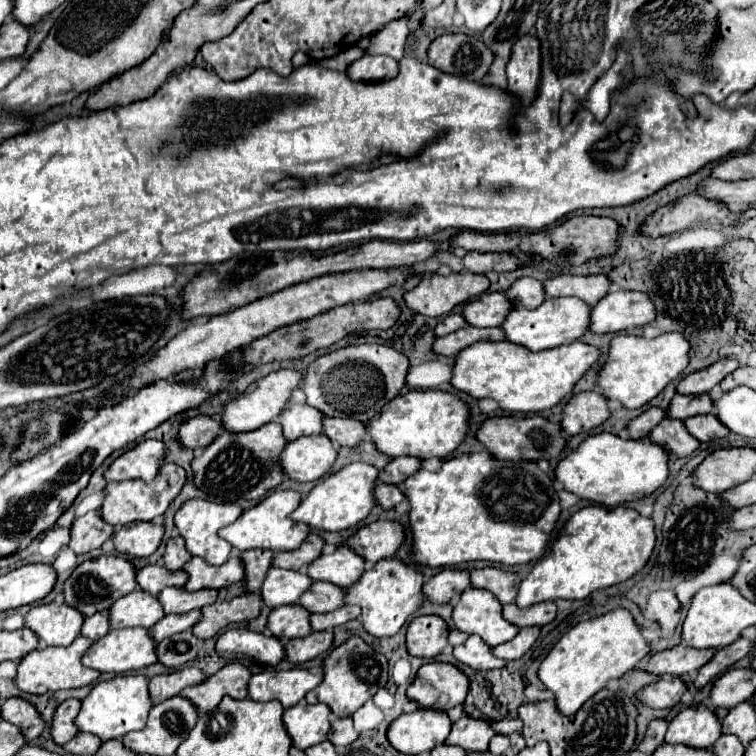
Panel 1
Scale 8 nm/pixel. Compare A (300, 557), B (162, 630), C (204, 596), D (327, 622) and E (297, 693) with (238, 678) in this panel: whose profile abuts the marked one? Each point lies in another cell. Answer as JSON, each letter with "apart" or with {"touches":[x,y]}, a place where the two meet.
{"A":"apart","B":"apart","C":"apart","D":"apart","E":{"touches":[247,685]}}

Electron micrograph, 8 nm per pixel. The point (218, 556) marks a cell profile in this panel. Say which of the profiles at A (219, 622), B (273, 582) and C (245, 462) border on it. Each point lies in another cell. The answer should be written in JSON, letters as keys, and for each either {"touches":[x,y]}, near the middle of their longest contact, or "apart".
{"A":"apart","B":"apart","C":{"touches":[224,501]}}

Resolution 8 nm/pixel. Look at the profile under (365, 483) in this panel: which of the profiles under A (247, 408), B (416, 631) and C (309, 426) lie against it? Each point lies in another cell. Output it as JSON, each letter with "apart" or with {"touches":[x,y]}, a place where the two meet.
{"A":"apart","B":"apart","C":"apart"}

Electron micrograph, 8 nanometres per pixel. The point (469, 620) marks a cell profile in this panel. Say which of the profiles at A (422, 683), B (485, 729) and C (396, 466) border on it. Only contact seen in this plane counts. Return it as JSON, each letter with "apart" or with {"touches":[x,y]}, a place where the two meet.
{"A":"apart","B":"apart","C":"apart"}

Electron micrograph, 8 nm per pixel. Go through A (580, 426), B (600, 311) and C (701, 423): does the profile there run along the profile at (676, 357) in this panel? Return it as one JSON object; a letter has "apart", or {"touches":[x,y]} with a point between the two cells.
{"A":{"touches":[602,394]},"B":{"touches":[622,332]},"C":"apart"}

